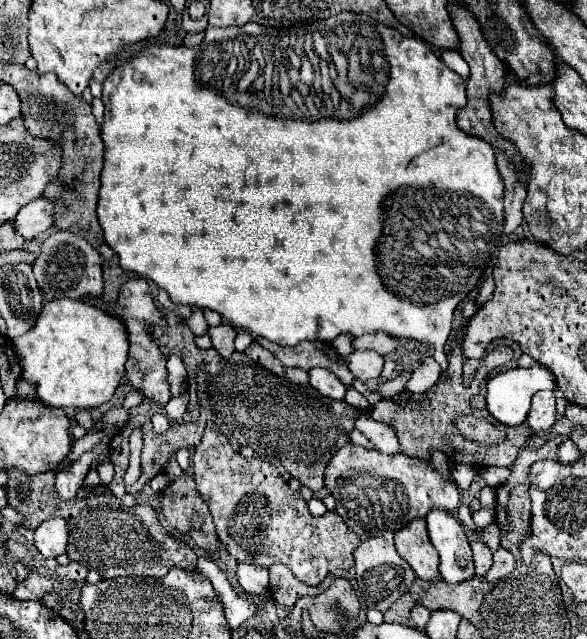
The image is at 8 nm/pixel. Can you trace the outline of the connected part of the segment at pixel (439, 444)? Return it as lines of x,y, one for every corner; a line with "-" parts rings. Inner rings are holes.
451,348
449,350
449,368
447,368
447,380
445,382
437,382
427,394
409,394
409,398
413,398
411,402
399,406
393,404
391,400
381,400
373,410
371,410
371,418
379,420
383,424
389,424
391,428
395,428
401,450
407,456
413,458
425,458
431,460
431,448
441,450
451,464
459,464
465,462
469,466
509,466
515,462
519,448
527,442
529,438
529,426
521,424
521,426
511,426
505,428
505,442
497,444
497,446
483,446
479,442
471,442
465,440
463,436
457,434
457,430
453,428
453,420
459,414
472,414
473,409
469,400
473,392
471,386
467,390
464,388
463,376
461,376
461,366
463,366
463,352
461,348
-
511,452
511,454
507,454

